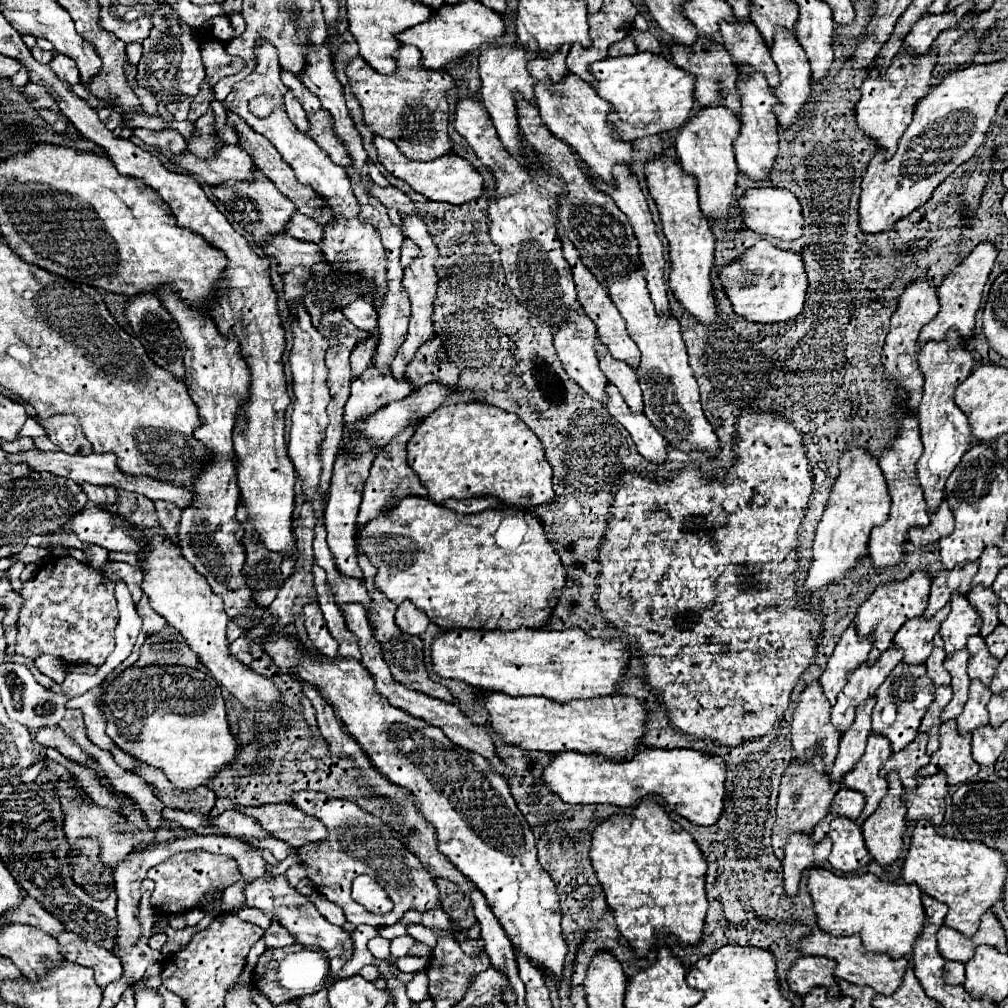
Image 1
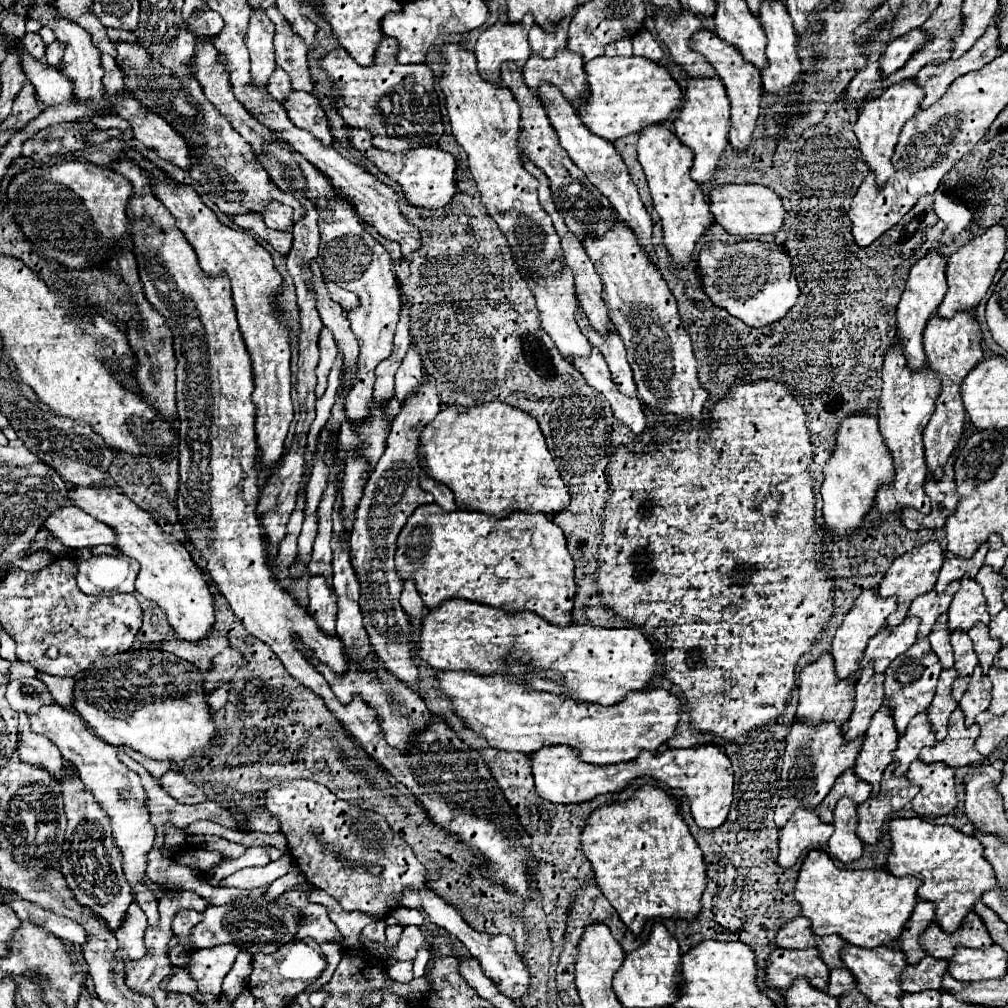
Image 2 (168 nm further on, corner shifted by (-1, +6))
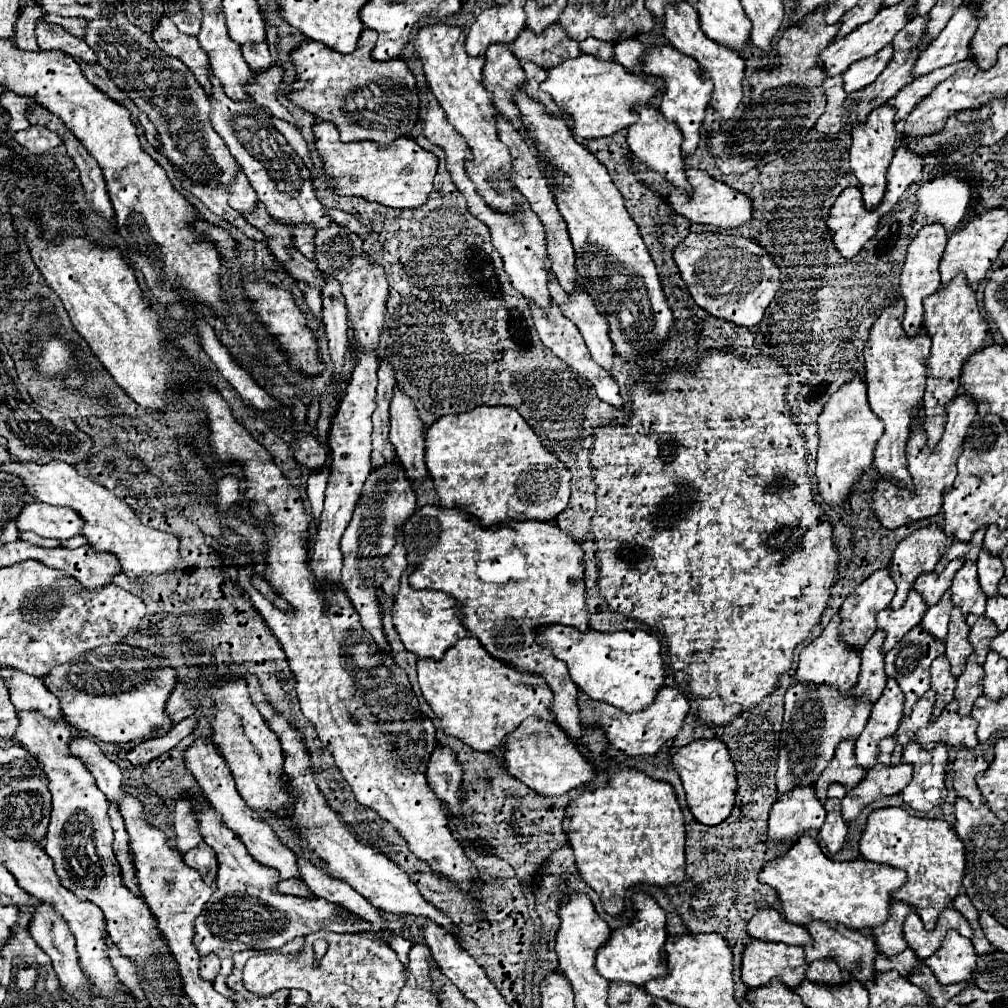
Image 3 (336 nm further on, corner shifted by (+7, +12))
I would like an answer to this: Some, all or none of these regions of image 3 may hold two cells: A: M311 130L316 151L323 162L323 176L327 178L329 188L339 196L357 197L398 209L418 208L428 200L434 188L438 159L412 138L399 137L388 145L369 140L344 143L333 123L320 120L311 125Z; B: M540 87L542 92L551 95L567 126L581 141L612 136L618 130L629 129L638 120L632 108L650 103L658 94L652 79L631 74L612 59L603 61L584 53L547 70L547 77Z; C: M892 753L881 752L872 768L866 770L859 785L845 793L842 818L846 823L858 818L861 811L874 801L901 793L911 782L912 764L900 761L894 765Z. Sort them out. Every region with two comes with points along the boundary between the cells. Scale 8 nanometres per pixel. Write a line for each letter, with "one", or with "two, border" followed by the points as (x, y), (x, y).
A: one
B: one
C: one

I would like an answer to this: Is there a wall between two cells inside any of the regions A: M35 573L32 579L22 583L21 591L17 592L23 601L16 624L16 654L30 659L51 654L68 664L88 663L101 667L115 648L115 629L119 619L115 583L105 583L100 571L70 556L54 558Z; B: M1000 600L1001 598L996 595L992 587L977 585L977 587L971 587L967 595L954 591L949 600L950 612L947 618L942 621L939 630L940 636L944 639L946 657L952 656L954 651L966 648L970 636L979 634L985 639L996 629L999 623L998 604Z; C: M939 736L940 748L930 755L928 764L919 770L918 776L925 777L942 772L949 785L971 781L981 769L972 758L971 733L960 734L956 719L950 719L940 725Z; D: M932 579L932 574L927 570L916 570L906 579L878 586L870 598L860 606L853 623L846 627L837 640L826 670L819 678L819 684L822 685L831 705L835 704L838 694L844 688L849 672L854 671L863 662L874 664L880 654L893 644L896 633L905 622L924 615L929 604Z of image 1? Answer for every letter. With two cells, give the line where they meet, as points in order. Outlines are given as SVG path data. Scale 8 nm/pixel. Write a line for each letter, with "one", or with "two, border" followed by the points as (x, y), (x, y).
A: one
B: two, border (967, 595), (966, 598), (975, 607), (982, 620), (979, 633)
C: one
D: two, border (853, 623), (862, 635), (868, 635), (873, 640), (868, 652), (867, 661)

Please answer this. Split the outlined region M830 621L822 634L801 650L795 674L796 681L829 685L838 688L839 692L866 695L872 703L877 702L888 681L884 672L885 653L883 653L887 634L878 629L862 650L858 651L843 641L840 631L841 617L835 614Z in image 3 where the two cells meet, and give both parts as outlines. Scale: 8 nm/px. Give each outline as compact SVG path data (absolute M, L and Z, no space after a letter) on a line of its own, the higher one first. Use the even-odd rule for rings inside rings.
M835 614L830 621L822 634L801 650L795 678L799 682L825 684L838 688L839 692L852 693L861 669L861 654L858 649L843 641L841 617Z
M878 629L860 650L861 669L852 693L859 696L866 695L872 703L879 700L888 681L884 672L885 653L883 653L883 644L886 637L885 631L879 631Z

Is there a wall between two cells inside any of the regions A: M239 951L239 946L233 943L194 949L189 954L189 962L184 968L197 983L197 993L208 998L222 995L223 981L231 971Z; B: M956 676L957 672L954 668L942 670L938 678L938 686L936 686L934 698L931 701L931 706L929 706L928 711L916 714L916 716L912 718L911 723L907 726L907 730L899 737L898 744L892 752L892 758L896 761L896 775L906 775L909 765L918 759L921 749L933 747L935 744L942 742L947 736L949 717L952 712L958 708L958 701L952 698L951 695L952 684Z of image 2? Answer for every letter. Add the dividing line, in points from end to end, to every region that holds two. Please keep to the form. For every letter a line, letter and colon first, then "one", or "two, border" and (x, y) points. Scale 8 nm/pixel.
A: one
B: two, border (928, 711), (926, 713), (927, 720), (931, 726), (934, 738), (938, 742)

